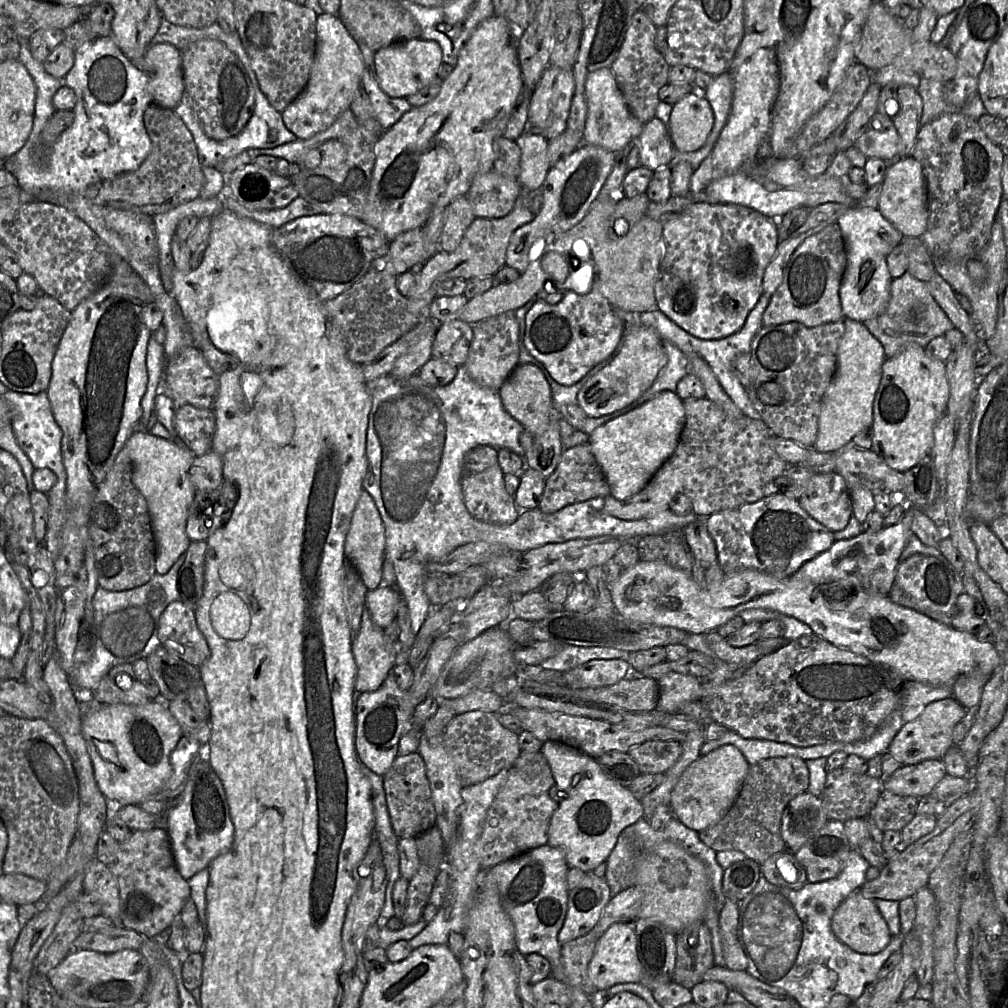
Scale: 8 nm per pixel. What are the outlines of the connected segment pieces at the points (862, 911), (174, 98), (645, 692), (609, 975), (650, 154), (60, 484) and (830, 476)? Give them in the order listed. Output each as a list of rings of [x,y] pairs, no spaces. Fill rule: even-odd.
[[[853,891],[838,906],[833,915],[831,927],[841,942],[861,954],[877,954],[884,950],[892,939],[889,926],[874,899],[865,897],[860,891]]]
[[[158,43],[147,48],[144,58],[154,69],[153,75],[148,76],[153,102],[173,110],[184,94],[180,50],[168,43]]]
[[[645,676],[627,677],[610,687],[598,688],[598,703],[632,712],[649,712],[657,707],[658,682]]]
[[[615,923],[598,940],[589,964],[589,978],[596,990],[606,990],[617,984],[640,983],[642,966],[637,952],[637,936],[633,923]]]
[[[654,116],[644,124],[639,140],[639,165],[652,171],[669,167],[674,158],[675,147],[665,123]]]
[[[7,389],[3,397],[11,406],[11,424],[19,446],[29,457],[35,469],[48,468],[56,475],[56,484],[47,492],[48,500],[56,495],[65,498],[67,473],[61,449],[63,433],[52,413],[47,390],[31,394]]]
[[[836,471],[815,473],[798,500],[813,519],[832,532],[844,529],[853,514],[850,488]]]

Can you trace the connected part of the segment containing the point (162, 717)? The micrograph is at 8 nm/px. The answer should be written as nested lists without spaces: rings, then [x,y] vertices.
[[[104,704],[82,719],[82,736],[100,792],[117,806],[139,805],[157,794],[172,773],[170,755],[183,731],[167,705]]]

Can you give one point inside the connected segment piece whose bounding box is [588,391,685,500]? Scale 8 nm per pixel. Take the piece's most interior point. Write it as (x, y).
(630, 449)

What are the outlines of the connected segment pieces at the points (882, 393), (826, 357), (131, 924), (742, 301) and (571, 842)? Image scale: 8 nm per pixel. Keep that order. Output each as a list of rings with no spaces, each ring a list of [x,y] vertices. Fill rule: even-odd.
[[[910,344],[899,355],[887,358],[874,399],[871,450],[902,473],[917,465],[931,454],[934,427],[947,413],[949,396],[945,362],[929,355],[926,348]]]
[[[844,320],[807,327],[798,322],[763,326],[751,345],[753,381],[747,393],[755,410],[768,426],[772,435],[794,440],[813,447],[818,435],[818,420],[823,396],[829,387],[837,365],[838,343],[844,334]]]
[[[161,827],[133,831],[128,840],[120,843],[117,859],[109,865],[109,868],[119,887],[121,925],[137,931],[145,938],[155,938],[165,929],[169,929],[175,917],[181,912],[184,903],[190,899],[188,880],[179,873],[174,861],[169,836],[167,831]]]
[[[694,202],[693,204],[689,205],[684,211],[682,211],[677,217],[664,222],[662,259],[655,282],[655,308],[657,308],[661,313],[666,315],[682,329],[700,339],[720,339],[738,332],[745,324],[748,314],[756,306],[763,294],[762,284],[764,272],[771,259],[775,255],[779,244],[777,222],[778,219],[769,218],[761,212],[746,206],[722,203],[709,204],[704,202]]]
[[[547,741],[541,752],[551,768],[555,784],[564,794],[563,800],[558,804],[550,821],[548,845],[563,851],[569,867],[593,873],[600,864],[607,861],[620,833],[643,818],[642,803],[633,796],[628,788],[608,778],[599,766],[597,759],[582,751],[561,742]]]

